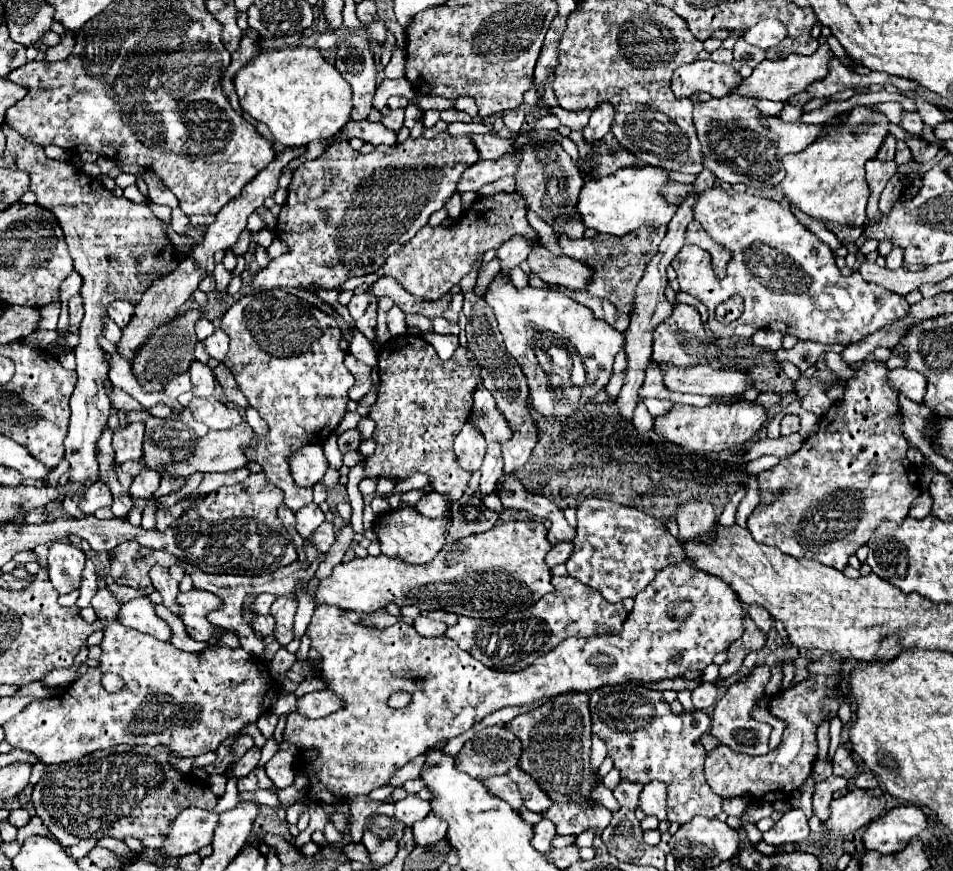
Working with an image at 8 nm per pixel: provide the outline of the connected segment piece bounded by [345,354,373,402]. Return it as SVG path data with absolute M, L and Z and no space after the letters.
M353 354L345 356L345 366L355 376L355 386L351 388L349 398L353 402L359 402L371 390L371 384L373 384L373 380L371 380L371 366L365 366Z

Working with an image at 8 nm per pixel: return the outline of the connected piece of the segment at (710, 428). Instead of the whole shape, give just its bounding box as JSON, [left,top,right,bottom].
[655,402,767,452]

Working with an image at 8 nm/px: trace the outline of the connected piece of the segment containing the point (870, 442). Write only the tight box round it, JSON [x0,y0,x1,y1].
[749,362,921,570]

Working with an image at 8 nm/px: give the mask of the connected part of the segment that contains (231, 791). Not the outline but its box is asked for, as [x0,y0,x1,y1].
[213,766,241,814]

